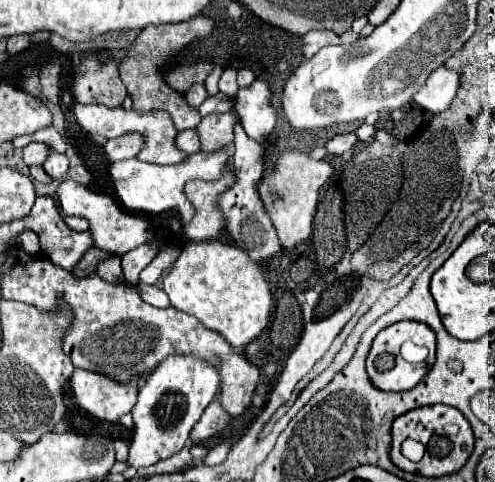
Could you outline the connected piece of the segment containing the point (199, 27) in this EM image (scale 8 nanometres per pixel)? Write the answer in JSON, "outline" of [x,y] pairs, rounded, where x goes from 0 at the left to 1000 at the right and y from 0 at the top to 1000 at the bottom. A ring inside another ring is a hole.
{"outline":[[[394,33],[378,46],[362,46],[362,50],[329,50],[329,54],[297,54],[293,62],[285,62],[285,71],[277,75],[273,91],[261,100],[257,116],[248,120],[248,133],[240,137],[244,149],[244,166],[257,183],[257,191],[269,203],[269,228],[277,237],[301,237],[309,228],[329,228],[341,232],[349,245],[349,257],[362,270],[378,270],[378,266],[394,266],[406,253],[406,241],[398,232],[398,224],[386,224],[370,195],[345,187],[333,170],[329,170],[329,149],[325,137],[333,133],[333,124],[362,108],[366,100],[374,100],[386,83],[394,79],[418,79],[430,62],[430,41],[418,33]]]}

